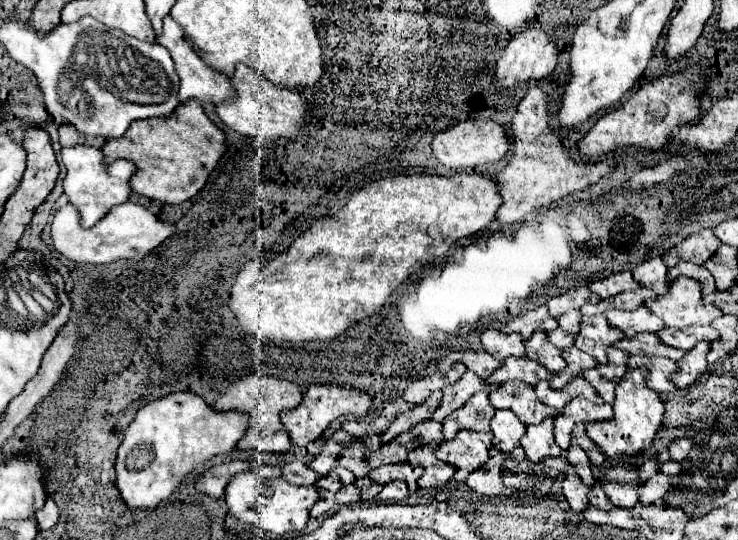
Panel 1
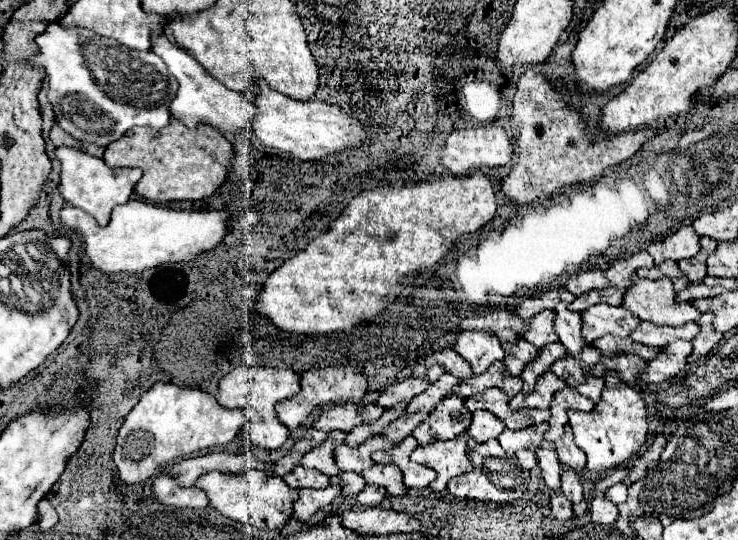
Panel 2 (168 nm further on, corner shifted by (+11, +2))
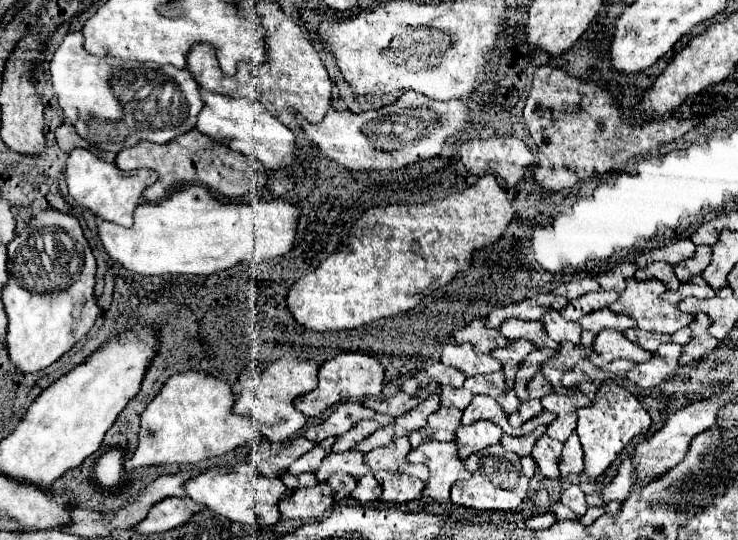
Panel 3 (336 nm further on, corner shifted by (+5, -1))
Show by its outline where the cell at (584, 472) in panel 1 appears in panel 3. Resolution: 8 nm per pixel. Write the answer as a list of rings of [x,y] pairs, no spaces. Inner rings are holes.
[[[569,485],[569,487],[561,493],[561,503],[567,505],[575,515],[585,515],[585,511],[587,511],[585,493],[579,489],[579,485]]]

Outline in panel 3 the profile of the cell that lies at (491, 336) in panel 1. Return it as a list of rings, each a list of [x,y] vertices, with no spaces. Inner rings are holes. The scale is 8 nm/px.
[[[449,343],[443,347],[443,355],[441,361],[445,365],[457,367],[459,371],[463,371],[467,377],[473,375],[485,375],[485,373],[495,373],[501,371],[501,363],[497,359],[493,359],[491,355],[479,355],[475,353],[471,343]]]

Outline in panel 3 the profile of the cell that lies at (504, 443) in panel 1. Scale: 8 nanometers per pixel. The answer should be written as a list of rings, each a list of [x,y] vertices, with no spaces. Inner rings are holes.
[[[477,421],[471,425],[461,425],[459,427],[459,435],[457,435],[457,443],[459,443],[459,457],[467,459],[471,453],[477,453],[485,447],[491,447],[495,443],[499,443],[503,431],[501,427],[491,421]]]

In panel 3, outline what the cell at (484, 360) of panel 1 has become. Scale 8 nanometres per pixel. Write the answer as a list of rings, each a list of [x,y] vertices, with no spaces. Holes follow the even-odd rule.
[[[435,361],[433,365],[427,367],[425,371],[429,381],[437,381],[439,385],[451,385],[451,387],[461,387],[465,383],[465,375],[459,369],[447,367],[441,361]]]

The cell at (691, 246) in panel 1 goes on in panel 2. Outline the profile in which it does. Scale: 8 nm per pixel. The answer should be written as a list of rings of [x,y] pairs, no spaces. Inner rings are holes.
[[[683,226],[663,242],[655,242],[649,246],[649,254],[653,256],[655,264],[665,260],[683,260],[693,258],[699,252],[699,236],[691,226]]]

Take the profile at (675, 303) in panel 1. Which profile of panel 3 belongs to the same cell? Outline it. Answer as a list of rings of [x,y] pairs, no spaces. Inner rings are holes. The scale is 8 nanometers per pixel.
[[[627,279],[627,289],[621,293],[619,303],[613,303],[615,313],[629,315],[637,321],[639,329],[657,333],[675,333],[693,321],[693,315],[679,311],[677,305],[663,301],[659,295],[667,291],[667,285],[659,279],[637,281]]]

